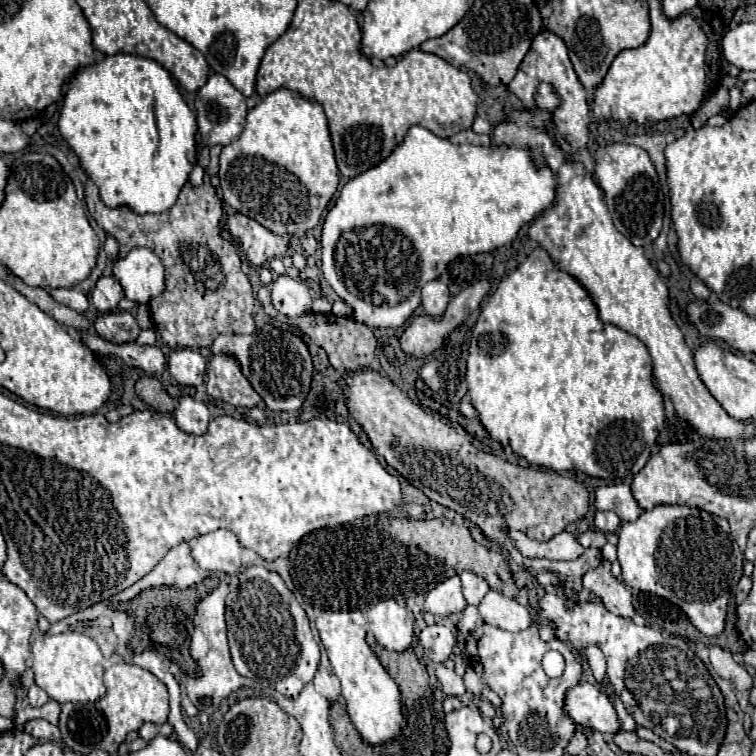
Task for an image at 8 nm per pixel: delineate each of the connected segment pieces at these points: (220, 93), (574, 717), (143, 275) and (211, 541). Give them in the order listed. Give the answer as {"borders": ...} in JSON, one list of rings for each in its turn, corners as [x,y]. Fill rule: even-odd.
{"borders":[[[[213,73],[207,83],[197,91],[195,97],[195,111],[197,111],[197,125],[199,125],[199,135],[203,145],[217,145],[217,143],[233,143],[243,127],[245,127],[245,115],[247,115],[247,105],[245,97],[239,89],[231,85],[231,81],[219,73]]],[[[581,681],[565,693],[565,715],[577,725],[601,733],[617,733],[621,729],[609,697],[589,681]]],[[[143,247],[129,251],[127,257],[117,259],[113,275],[123,285],[127,299],[135,303],[149,303],[165,289],[165,271],[161,259]]],[[[217,529],[201,535],[193,545],[193,559],[207,571],[237,575],[241,569],[241,543],[229,529]]]]}

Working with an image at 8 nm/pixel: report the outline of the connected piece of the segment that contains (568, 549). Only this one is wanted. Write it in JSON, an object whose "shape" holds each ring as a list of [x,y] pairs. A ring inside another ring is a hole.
{"shape":[[[509,530],[509,537],[513,539],[515,547],[523,557],[545,557],[555,561],[569,561],[569,559],[577,559],[583,553],[583,545],[579,545],[575,533],[571,531],[561,531],[549,541],[535,541],[529,539],[524,533],[514,530]]]}

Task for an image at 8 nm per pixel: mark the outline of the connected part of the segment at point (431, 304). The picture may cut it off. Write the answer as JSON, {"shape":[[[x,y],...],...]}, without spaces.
{"shape":[[[435,279],[435,281],[429,281],[425,287],[423,287],[423,307],[425,311],[431,315],[431,317],[439,317],[445,313],[447,309],[447,303],[449,303],[451,295],[449,295],[449,289],[443,281]]]}

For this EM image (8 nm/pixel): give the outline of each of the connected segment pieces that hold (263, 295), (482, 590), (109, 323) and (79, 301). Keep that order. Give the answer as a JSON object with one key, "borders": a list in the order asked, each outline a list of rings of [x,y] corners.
{"borders":[[[[261,287],[261,291],[259,291],[259,301],[261,301],[261,305],[263,305],[263,309],[265,309],[265,313],[267,315],[271,315],[271,317],[275,317],[275,313],[277,313],[277,309],[273,307],[273,303],[271,303],[271,291],[267,289],[267,287]]],[[[463,571],[460,574],[462,585],[462,593],[468,605],[479,605],[481,599],[485,597],[485,593],[489,591],[489,585],[485,583],[485,579],[481,579],[479,575],[471,573],[471,571]]],[[[107,313],[99,315],[93,323],[99,337],[111,343],[131,343],[139,337],[141,329],[131,313]]],[[[71,287],[71,289],[53,289],[51,297],[57,299],[59,303],[63,303],[63,305],[75,309],[75,311],[79,311],[79,313],[87,311],[87,307],[89,307],[89,301],[85,299],[85,293],[79,291],[79,289],[75,289],[75,287]]]]}

